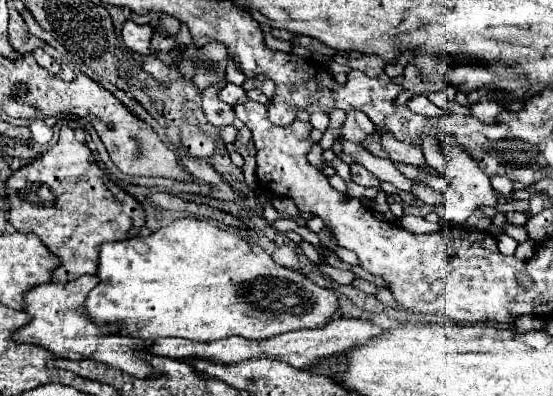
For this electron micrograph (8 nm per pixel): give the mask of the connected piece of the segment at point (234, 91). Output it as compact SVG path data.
M227 82L227 86L219 92L219 98L221 98L223 102L227 102L229 106L243 104L243 102L249 100L247 94L245 94L245 90L243 90L243 86L237 86L237 84L231 84L231 82Z

